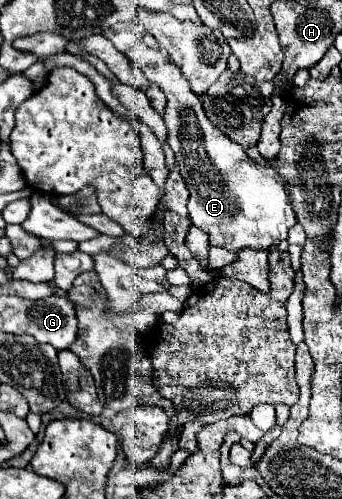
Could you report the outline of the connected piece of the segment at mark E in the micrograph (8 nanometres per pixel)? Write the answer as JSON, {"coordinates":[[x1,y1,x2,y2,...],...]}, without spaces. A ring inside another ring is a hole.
{"coordinates":[[138,43,126,51,126,57,132,61,132,65,136,65,146,75,150,83,156,83,166,93,168,107,164,113,164,123,168,127,168,145,172,147,176,155,178,171,184,177,186,187,190,191,190,199,188,199,190,219,196,227,208,233,210,245,226,247,228,251,238,251,244,247,268,249,270,245,278,245,282,239,286,239,288,231,296,223,296,215,290,205,290,193,288,193,286,181,276,171,270,171,254,163,252,159,248,159,248,155,244,153,240,145,230,141,224,133,220,133,220,129,216,129,210,123,210,119,204,115,202,101,190,91,190,85,182,77,182,71,166,55,150,49,144,43]]}

